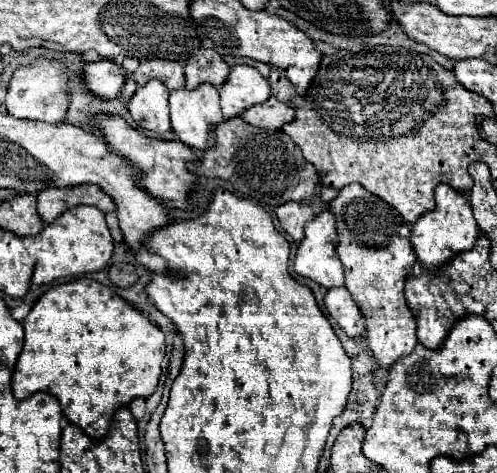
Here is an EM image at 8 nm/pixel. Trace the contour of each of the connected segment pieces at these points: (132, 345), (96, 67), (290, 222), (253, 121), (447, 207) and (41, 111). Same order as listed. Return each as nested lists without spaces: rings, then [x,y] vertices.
[[[76,279],[54,285],[38,299],[22,325],[26,339],[12,375],[14,397],[22,401],[36,391],[54,395],[60,401],[66,419],[92,439],[102,439],[108,433],[112,415],[120,407],[126,407],[132,399],[150,397],[158,387],[162,359],[166,355],[164,333],[110,287],[94,279]]]
[[[110,59],[86,63],[82,67],[80,77],[82,77],[86,89],[94,97],[100,97],[106,101],[116,99],[124,87],[124,83],[126,83],[126,71]]]
[[[288,201],[280,207],[276,207],[276,217],[282,225],[282,229],[296,241],[300,243],[304,237],[304,225],[314,219],[314,211],[306,203],[296,203]]]
[[[270,97],[268,101],[246,109],[240,117],[248,125],[274,131],[274,129],[282,129],[286,123],[290,123],[294,119],[294,109],[288,107],[286,103],[278,101],[276,97]]]
[[[438,185],[436,187],[436,209],[428,211],[420,217],[420,221],[414,223],[410,233],[410,243],[418,255],[418,261],[424,269],[436,271],[434,267],[442,267],[450,259],[454,259],[462,251],[470,251],[480,237],[480,229],[476,219],[472,217],[472,209],[468,205],[468,199],[464,193],[454,191],[452,187]]]
[[[36,59],[30,67],[20,67],[6,93],[6,111],[16,119],[30,119],[42,123],[60,123],[68,107],[68,89],[66,89],[66,71],[64,63],[50,59]]]

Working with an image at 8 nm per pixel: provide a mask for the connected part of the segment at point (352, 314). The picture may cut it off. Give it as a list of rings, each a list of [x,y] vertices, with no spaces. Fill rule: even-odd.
[[[346,287],[328,289],[324,297],[324,305],[330,317],[336,319],[336,323],[342,327],[342,331],[348,337],[364,337],[364,331],[366,331],[364,317],[356,307],[356,303],[352,301],[352,295],[348,293]]]

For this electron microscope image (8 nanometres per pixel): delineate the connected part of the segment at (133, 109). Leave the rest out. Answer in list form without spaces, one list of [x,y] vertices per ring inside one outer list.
[[[158,79],[148,81],[134,93],[128,111],[132,119],[146,131],[158,131],[158,133],[170,131],[168,91],[164,83],[160,83]]]

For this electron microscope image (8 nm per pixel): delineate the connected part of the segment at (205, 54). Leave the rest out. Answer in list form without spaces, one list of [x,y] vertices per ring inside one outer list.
[[[198,49],[186,63],[186,89],[196,89],[200,83],[212,83],[220,87],[226,83],[230,67],[212,49]]]

